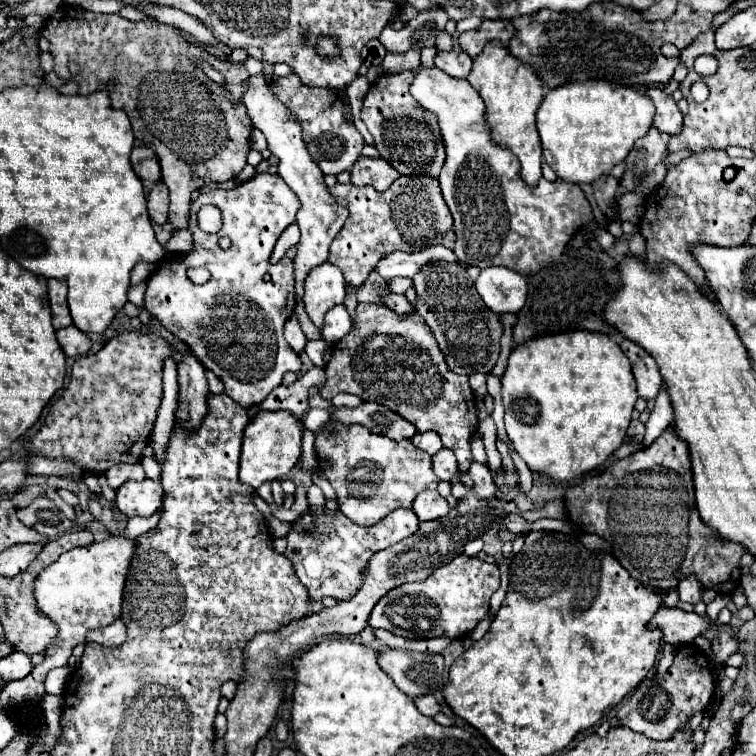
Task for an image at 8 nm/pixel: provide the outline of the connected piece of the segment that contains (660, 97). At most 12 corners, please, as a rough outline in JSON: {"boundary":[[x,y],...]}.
{"boundary":[[657,87],[647,95],[655,103],[653,125],[679,135],[683,115],[673,97]]}

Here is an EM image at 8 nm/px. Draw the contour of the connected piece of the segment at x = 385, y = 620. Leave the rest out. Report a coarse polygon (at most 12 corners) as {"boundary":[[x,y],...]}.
{"boundary":[[457,555],[391,589],[369,625],[459,641],[489,613],[499,565]]}

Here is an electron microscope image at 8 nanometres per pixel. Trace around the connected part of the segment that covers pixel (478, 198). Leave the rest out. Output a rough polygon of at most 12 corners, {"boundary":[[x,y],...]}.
{"boundary":[[419,67],[453,251],[533,275],[593,221],[579,185],[523,183],[467,79]]}

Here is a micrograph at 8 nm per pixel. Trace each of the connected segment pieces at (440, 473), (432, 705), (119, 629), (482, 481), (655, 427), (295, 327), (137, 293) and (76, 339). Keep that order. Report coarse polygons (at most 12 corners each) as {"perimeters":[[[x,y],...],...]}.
{"perimeters":[[[453,451],[433,455],[433,471],[443,481],[459,475]],[[433,695],[415,699],[417,709],[435,717],[441,713],[441,705]],[[115,623],[89,631],[87,641],[99,645],[121,645],[125,623]],[[473,461],[467,473],[481,499],[495,495],[487,465]],[[663,385],[645,423],[643,445],[651,445],[671,423],[673,407]],[[297,319],[285,323],[285,339],[297,353],[305,349]],[[145,283],[129,289],[129,301],[145,305]],[[75,325],[59,329],[57,341],[67,357],[85,355],[89,337]]]}

